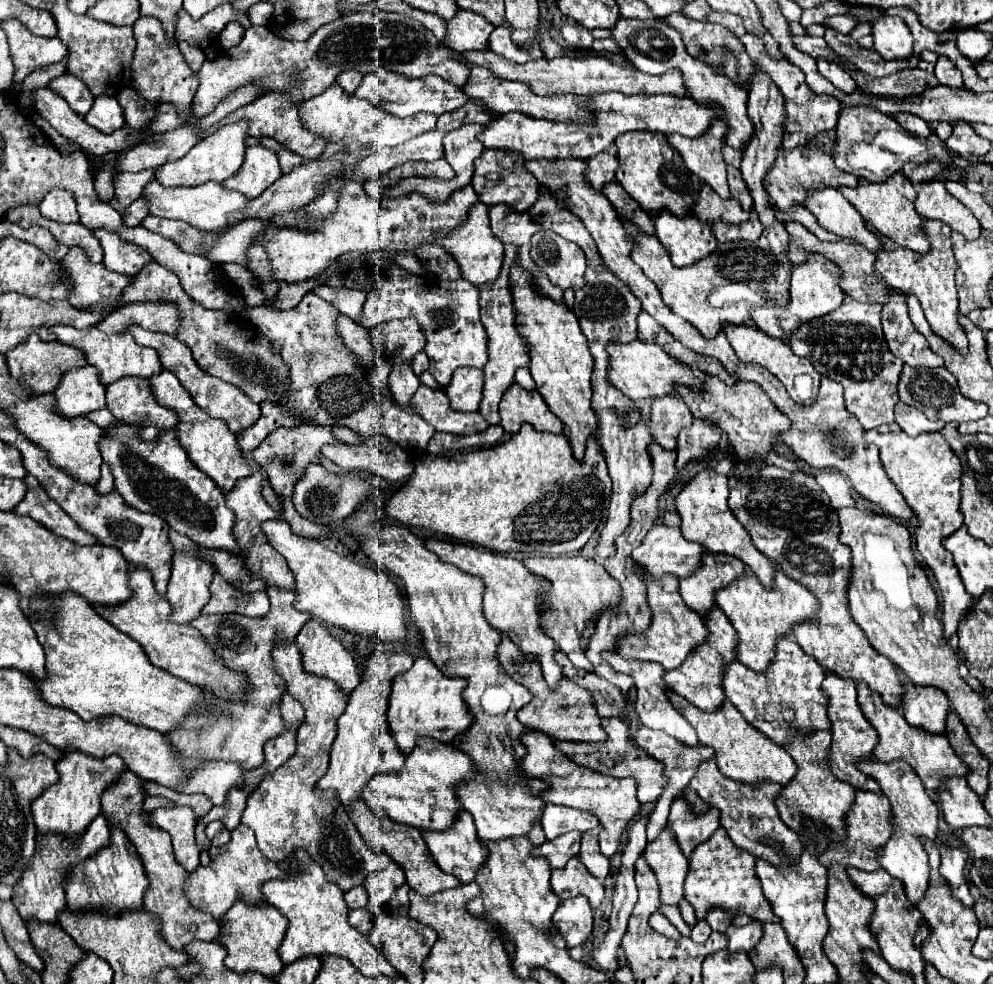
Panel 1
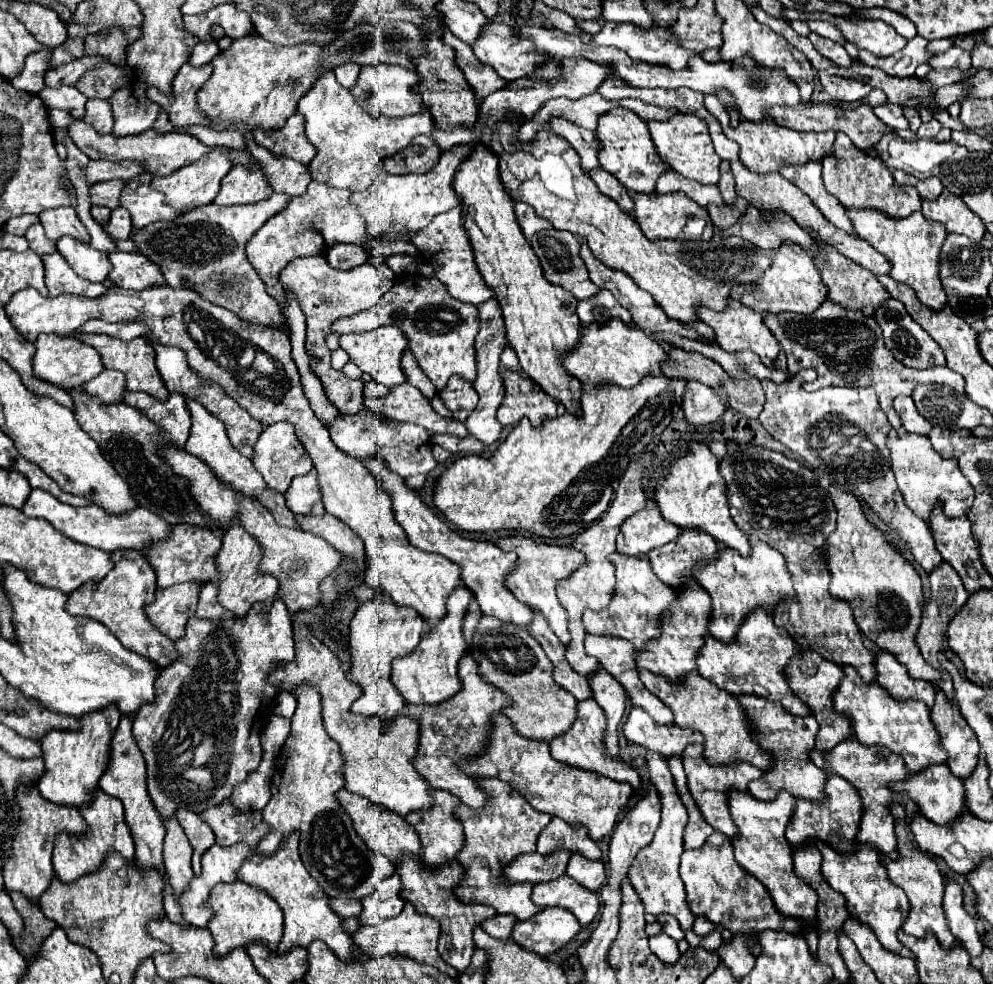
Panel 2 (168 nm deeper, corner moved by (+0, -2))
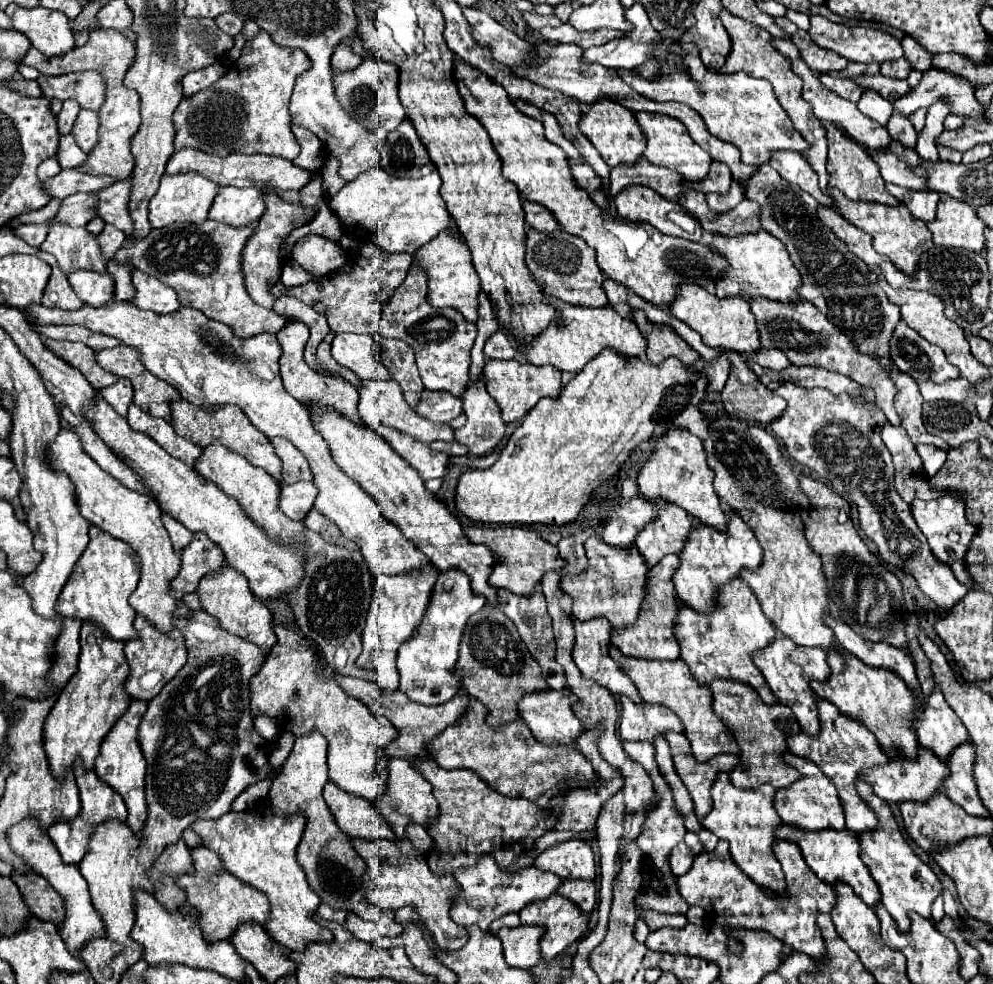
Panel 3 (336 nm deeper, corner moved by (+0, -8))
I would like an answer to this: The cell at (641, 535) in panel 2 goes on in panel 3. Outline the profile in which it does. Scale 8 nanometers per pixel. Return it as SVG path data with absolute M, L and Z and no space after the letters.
M635 496L629 502L619 502L609 508L609 520L603 518L605 526L603 542L615 548L633 548L635 536L657 518L657 508L643 496Z

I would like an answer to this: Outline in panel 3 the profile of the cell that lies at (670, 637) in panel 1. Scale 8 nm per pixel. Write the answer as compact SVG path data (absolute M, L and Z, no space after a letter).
M587 540L587 560L591 564L591 572L587 576L571 576L563 580L563 590L573 598L573 616L575 620L591 620L591 618L607 618L613 628L631 626L643 606L647 594L647 564L643 556L639 556L637 548L631 552L623 552L619 548L611 548L603 544L603 540Z

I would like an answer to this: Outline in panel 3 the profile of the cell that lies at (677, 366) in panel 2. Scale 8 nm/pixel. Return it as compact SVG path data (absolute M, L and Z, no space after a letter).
M635 312L635 324L647 338L647 360L651 364L661 364L665 358L675 356L685 366L693 366L693 362L699 360L699 354L689 348L687 342L683 342L675 332L671 332L667 326L657 326L645 320L643 312Z

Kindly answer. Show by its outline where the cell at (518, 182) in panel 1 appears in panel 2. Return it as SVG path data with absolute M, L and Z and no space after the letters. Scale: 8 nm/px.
M511 118L507 122L499 122L495 132L483 130L481 134L481 142L487 148L493 148L493 138L503 144L503 150L497 152L501 160L499 170L511 198L533 206L537 214L553 224L553 228L569 230L575 236L579 234L595 258L599 258L607 268L629 274L639 288L647 290L655 298L669 318L691 324L697 320L695 310L701 306L711 310L727 308L733 286L755 284L771 266L765 250L759 250L749 242L737 244L733 238L713 236L707 242L669 238L651 242L643 238L635 218L621 210L611 198L603 196L595 182L581 170L581 160L569 142L563 142L563 138L545 130L535 142L515 142L511 134L515 134L519 126L519 118Z

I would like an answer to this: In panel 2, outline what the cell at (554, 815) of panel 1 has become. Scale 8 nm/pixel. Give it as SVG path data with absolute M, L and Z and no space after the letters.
M553 818L541 830L539 840L537 840L537 852L539 854L551 854L557 848L565 848L571 854L581 854L593 862L601 860L601 850L587 836L587 830L585 828L573 828L569 822L563 822L561 818Z

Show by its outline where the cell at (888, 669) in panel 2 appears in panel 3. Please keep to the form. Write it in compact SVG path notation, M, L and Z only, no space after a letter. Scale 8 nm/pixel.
M831 616L827 618L827 624L831 624L831 628L835 632L835 638L843 646L843 650L851 652L855 658L859 658L867 666L885 668L885 670L895 672L915 692L917 698L923 696L917 674L915 674L915 664L913 664L909 654L899 652L897 648L893 648L891 644L885 644L885 642L865 640L859 634L855 634L847 624L837 622Z

